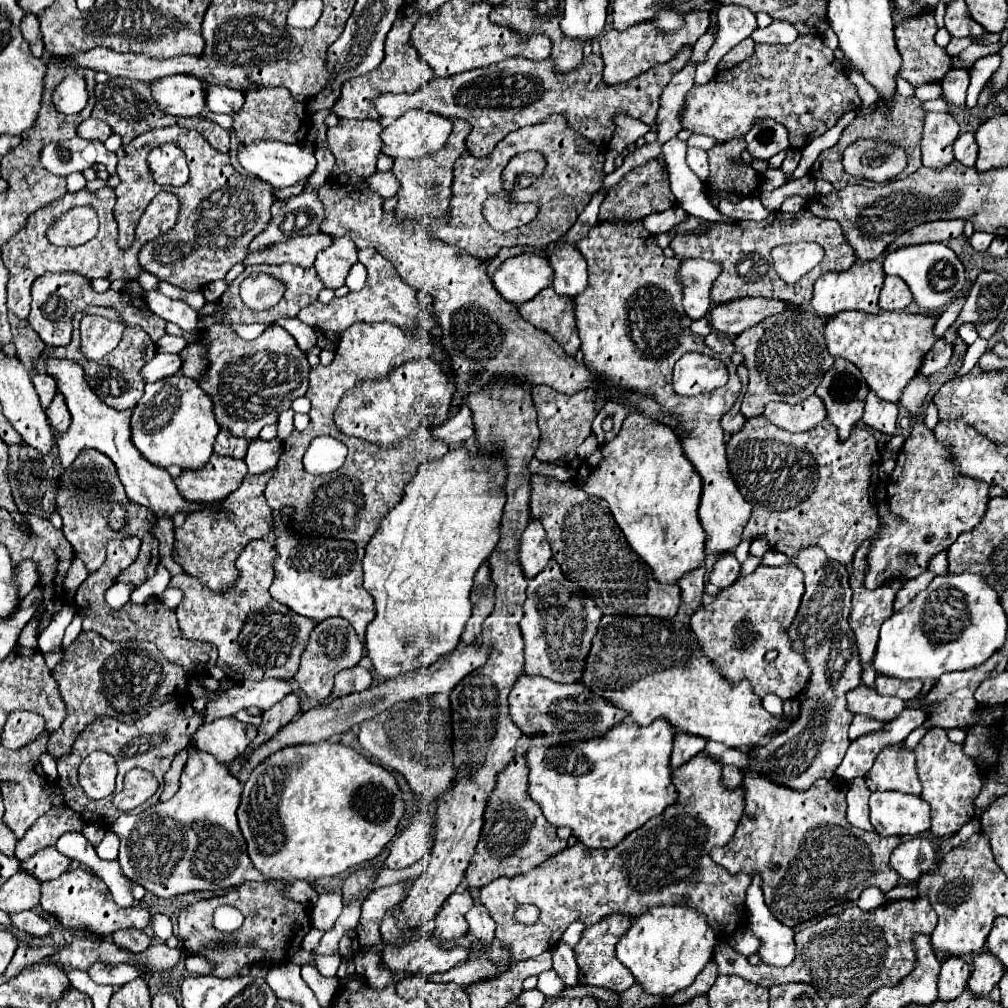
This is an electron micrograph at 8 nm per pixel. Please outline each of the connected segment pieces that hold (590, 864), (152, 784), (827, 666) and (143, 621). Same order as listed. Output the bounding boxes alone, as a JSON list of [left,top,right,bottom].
[[480,754,752,962],[112,768,158,806],[752,548,864,790],[78,536,218,674]]

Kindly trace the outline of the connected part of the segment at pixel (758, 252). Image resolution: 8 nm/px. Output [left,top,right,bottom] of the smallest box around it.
[670,210,856,306]

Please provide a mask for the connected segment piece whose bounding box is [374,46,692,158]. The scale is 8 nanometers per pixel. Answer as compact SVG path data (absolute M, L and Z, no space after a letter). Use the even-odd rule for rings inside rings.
M684 46L670 62L662 62L642 72L638 78L632 78L630 82L622 82L618 86L610 86L602 80L602 64L600 56L596 54L590 54L576 66L574 72L566 74L554 74L550 60L534 62L522 56L514 56L486 68L468 70L448 78L432 78L414 94L380 94L380 98L374 98L374 108L386 120L396 120L410 108L438 112L448 118L466 118L472 124L466 146L468 152L476 158L488 156L490 150L494 150L494 146L508 132L544 122L546 118L550 118L550 114L562 114L568 126L578 130L578 134L586 136L586 140L590 140L592 144L606 148L616 130L616 114L636 118L648 126L654 124L662 90L668 86L672 76L682 70L682 66L690 60L690 54L692 46Z

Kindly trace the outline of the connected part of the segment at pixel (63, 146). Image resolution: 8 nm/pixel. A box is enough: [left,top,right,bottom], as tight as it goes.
[40,136,116,178]

